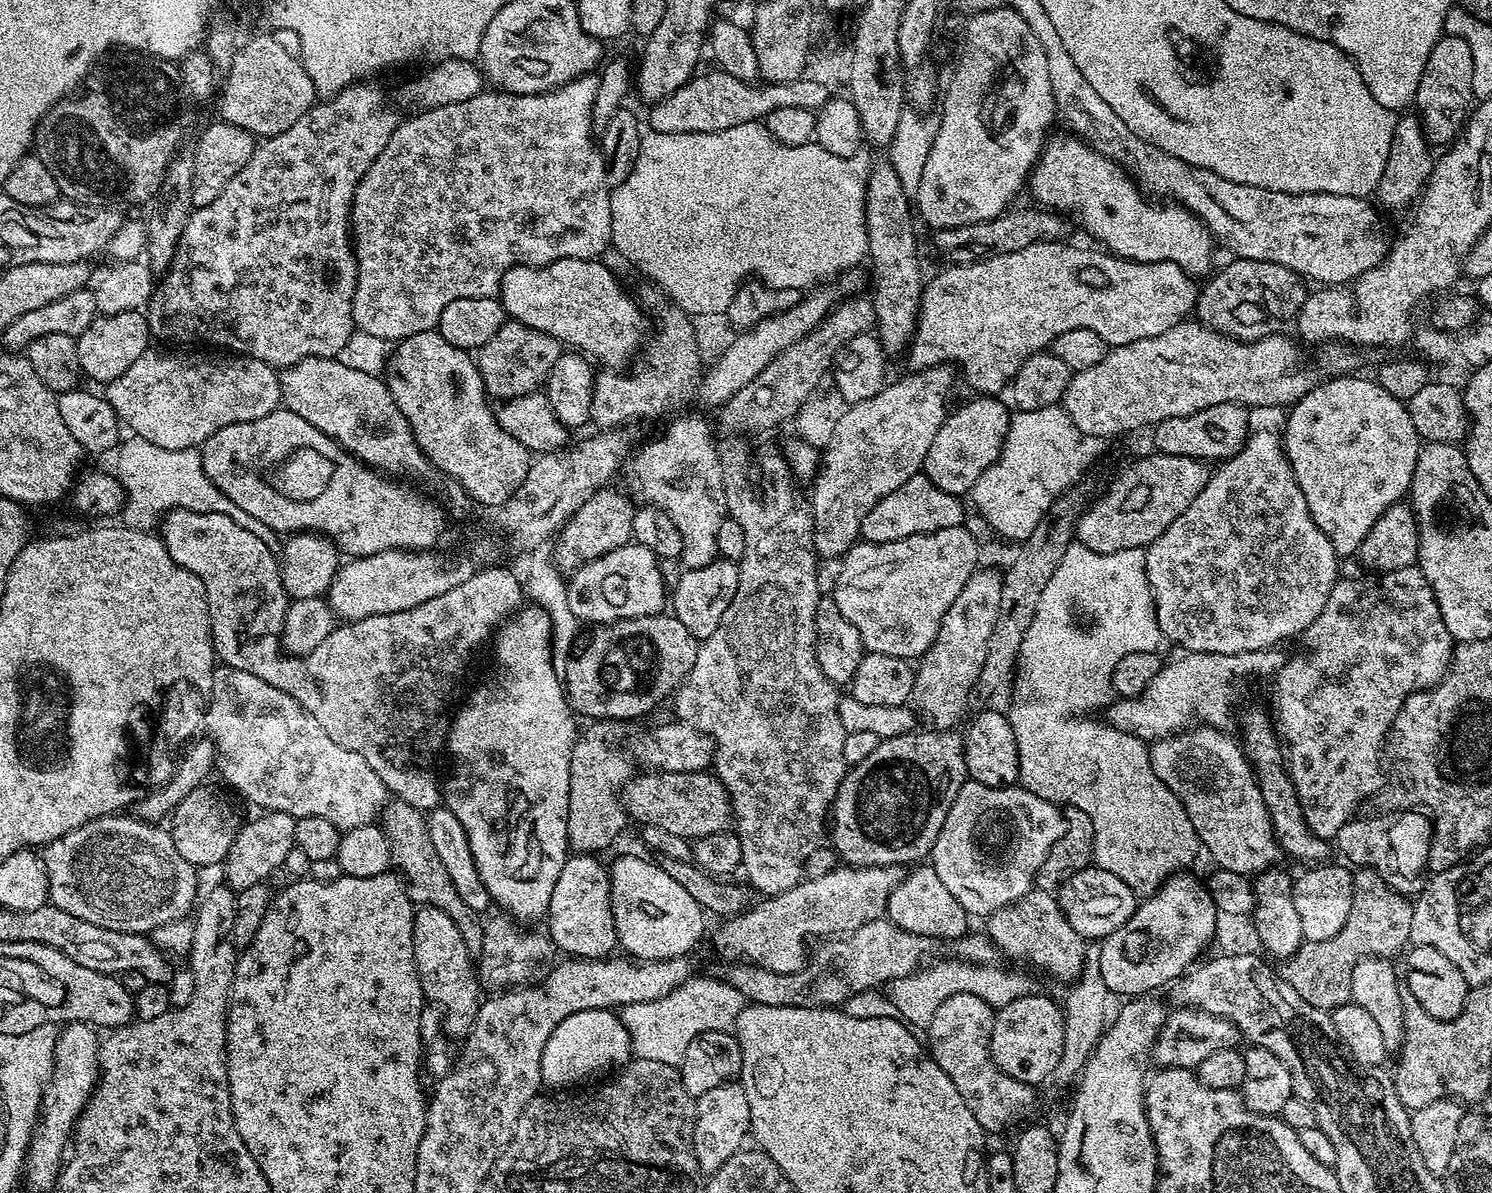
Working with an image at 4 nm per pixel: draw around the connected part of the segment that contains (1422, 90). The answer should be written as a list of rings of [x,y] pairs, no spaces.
[[[1441,35],[1426,58],[1426,70],[1422,70],[1422,82],[1418,82],[1414,101],[1415,111],[1424,125],[1424,138],[1429,145],[1448,146],[1459,137],[1474,104],[1473,86],[1474,57],[1470,54],[1470,46],[1466,46],[1463,38]]]

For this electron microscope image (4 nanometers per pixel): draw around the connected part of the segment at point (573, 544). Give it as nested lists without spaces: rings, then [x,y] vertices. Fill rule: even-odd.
[[[612,486],[598,489],[594,495],[586,498],[586,502],[582,502],[582,506],[578,506],[576,513],[566,521],[555,537],[554,559],[557,568],[575,570],[586,562],[629,543],[632,540],[632,519],[635,513],[634,504],[622,493],[615,492]]]

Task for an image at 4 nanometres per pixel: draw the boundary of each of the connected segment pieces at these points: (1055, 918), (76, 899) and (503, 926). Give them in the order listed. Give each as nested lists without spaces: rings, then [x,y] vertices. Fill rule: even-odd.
[[[1033,890],[1027,892],[1015,904],[999,908],[987,917],[986,934],[996,943],[997,949],[1012,960],[1029,960],[1056,980],[1075,982],[1083,972],[1085,939],[1066,922],[1066,914],[1060,909],[1052,892]]]
[[[132,814],[96,816],[92,820],[87,820],[85,824],[78,826],[73,832],[67,832],[62,838],[51,840],[43,849],[42,859],[44,869],[48,875],[48,898],[50,903],[58,910],[66,910],[66,914],[74,914],[74,918],[82,918],[86,922],[94,922],[94,926],[102,926],[106,930],[152,934],[164,924],[173,924],[176,920],[185,919],[193,911],[194,905],[198,900],[197,869],[190,862],[186,862],[186,859],[182,858],[178,851],[175,850],[169,829],[156,822],[141,820]]]
[[[495,914],[484,923],[482,951],[476,958],[477,980],[489,992],[501,992],[517,986],[536,984],[555,968],[558,949],[543,931],[521,928],[506,914]]]

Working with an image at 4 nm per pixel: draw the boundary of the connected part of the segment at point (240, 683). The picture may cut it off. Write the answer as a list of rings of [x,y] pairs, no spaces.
[[[225,664],[217,665],[213,669],[212,678],[209,685],[208,694],[210,697],[207,718],[207,733],[214,734],[213,747],[216,750],[216,768],[218,774],[221,776],[242,796],[244,796],[250,803],[260,807],[257,809],[270,812],[288,813],[296,819],[302,817],[320,817],[327,818],[334,825],[338,826],[341,831],[348,831],[357,828],[360,825],[371,823],[384,809],[390,798],[388,787],[374,773],[370,764],[366,762],[366,758],[353,751],[346,750],[345,747],[338,745],[323,730],[322,726],[315,721],[314,716],[310,714],[302,705],[286,694],[285,691],[278,689],[276,686],[270,686],[262,678],[257,675],[250,674],[249,671],[238,670],[236,667],[230,667]]]

